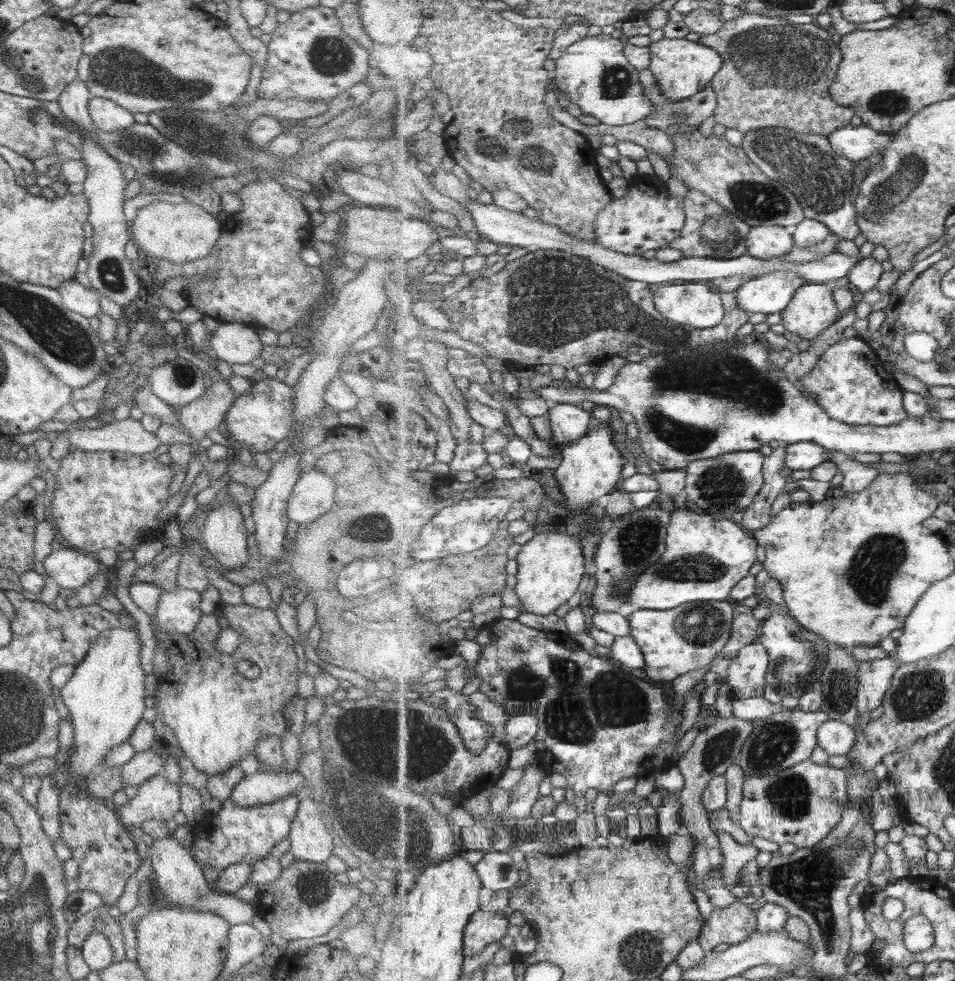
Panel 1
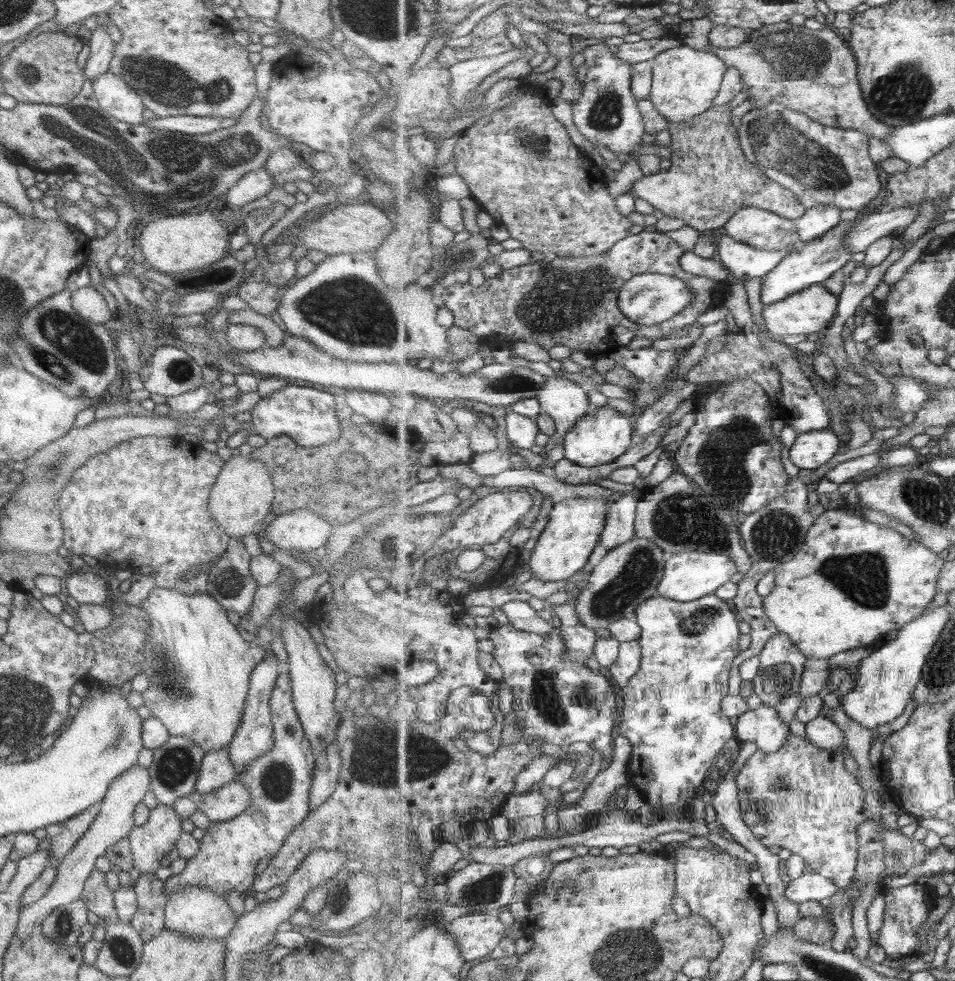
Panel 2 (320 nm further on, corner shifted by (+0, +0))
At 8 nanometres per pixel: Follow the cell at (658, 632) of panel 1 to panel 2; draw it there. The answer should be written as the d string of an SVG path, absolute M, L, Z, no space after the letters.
M657 594L639 605L636 612L637 621L642 628L639 643L642 648L642 665L629 684L622 688L621 694L624 705L622 706L622 719L618 725L619 734L624 734L633 745L632 759L630 760L627 772L629 772L629 786L637 787L643 796L646 796L648 805L654 809L656 819L664 820L669 816L678 816L684 807L692 802L693 798L700 796L701 790L708 787L709 780L714 779L713 762L719 756L721 750L726 750L735 742L736 723L731 717L722 711L722 700L729 694L729 670L733 668L735 659L738 658L740 650L741 630L739 630L738 613L733 604L715 595L703 596L703 598L682 603L678 600L671 600Z

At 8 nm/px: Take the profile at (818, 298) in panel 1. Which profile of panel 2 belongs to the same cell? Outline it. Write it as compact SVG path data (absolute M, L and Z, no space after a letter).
M823 283L814 284L796 292L793 296L787 296L785 300L777 304L764 305L762 318L767 330L774 338L793 336L793 334L815 334L815 332L822 335L832 325L832 320L838 311L838 304L838 296L831 294Z

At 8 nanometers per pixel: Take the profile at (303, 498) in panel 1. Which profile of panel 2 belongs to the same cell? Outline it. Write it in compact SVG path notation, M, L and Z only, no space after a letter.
M297 509L281 514L263 527L265 540L279 550L311 552L326 545L333 528L317 514Z

